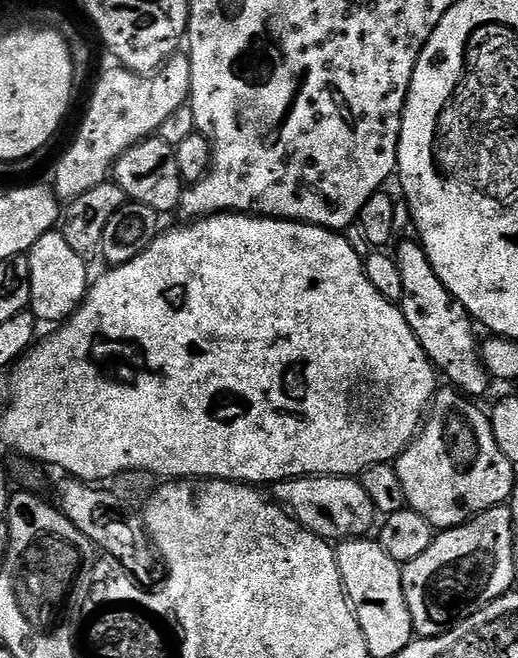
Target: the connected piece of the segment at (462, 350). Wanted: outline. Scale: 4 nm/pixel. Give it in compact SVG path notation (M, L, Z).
M415 239L404 240L394 248L396 265L402 273L402 298L398 307L406 322L418 338L418 342L433 364L441 373L448 375L447 383L461 391L469 398L481 398L488 392L490 373L482 363L482 344L476 341L477 329L466 306L455 303L442 278L434 274L434 266L430 266L430 258L424 245Z

